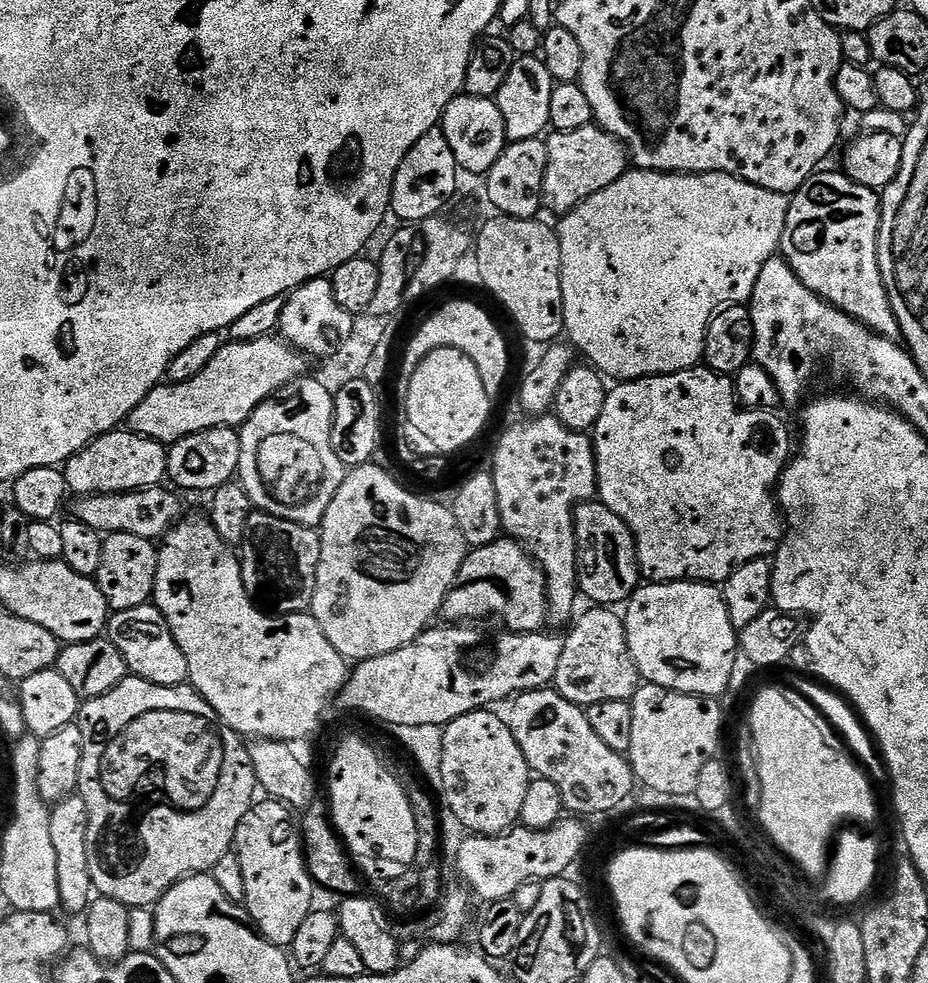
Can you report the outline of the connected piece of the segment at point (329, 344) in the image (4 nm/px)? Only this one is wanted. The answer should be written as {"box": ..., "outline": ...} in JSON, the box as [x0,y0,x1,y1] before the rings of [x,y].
{"box":[278,278,353,358],"outline":[[[321,278],[306,282],[285,299],[278,332],[291,347],[297,348],[309,358],[332,355],[335,357],[350,338],[353,319],[349,312],[338,306],[331,279]]]}

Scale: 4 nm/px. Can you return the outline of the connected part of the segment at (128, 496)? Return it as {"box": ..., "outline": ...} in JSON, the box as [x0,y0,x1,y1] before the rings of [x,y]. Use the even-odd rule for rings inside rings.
{"box":[70,486,182,542],"outline":[[[164,486],[155,488],[143,488],[137,492],[119,492],[118,494],[100,494],[98,496],[86,496],[75,501],[72,512],[70,508],[71,519],[82,522],[90,526],[90,530],[107,534],[110,532],[125,532],[126,534],[138,534],[138,538],[146,538],[153,542],[159,541],[167,536],[168,531],[175,528],[182,519],[180,513],[180,500],[176,496],[168,496]]]}

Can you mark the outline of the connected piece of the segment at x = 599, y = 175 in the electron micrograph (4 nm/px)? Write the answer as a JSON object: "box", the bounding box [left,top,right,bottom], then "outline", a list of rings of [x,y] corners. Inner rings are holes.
{"box":[542,123,630,214],"outline":[[[595,123],[582,126],[582,130],[552,132],[546,140],[546,178],[542,182],[543,207],[555,214],[563,214],[576,208],[590,194],[606,190],[610,182],[618,182],[629,171],[630,157],[620,141]]]}

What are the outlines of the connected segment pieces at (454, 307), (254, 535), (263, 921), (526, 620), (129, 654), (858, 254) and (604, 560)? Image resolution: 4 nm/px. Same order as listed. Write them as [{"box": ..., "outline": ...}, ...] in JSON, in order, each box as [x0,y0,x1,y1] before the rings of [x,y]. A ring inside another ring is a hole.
[{"box":[400,300,512,398],"outline":[[[452,300],[449,304],[444,304],[412,337],[408,340],[408,345],[404,348],[404,361],[400,364],[400,384],[407,386],[410,378],[414,378],[414,370],[418,370],[418,366],[426,359],[426,357],[439,348],[453,348],[462,354],[466,354],[466,358],[470,358],[470,362],[474,362],[474,366],[478,366],[478,378],[482,378],[482,386],[486,386],[486,394],[490,398],[496,398],[496,395],[504,388],[504,383],[508,380],[508,367],[511,366],[512,360],[508,357],[508,340],[504,337],[502,329],[496,325],[496,320],[483,308],[480,304],[475,304],[472,300]]]},{"box":[240,510,320,614],"outline":[[[259,510],[253,511],[244,535],[240,569],[248,595],[257,605],[276,614],[308,612],[314,598],[319,561],[320,534],[317,529],[298,522],[286,522],[286,518],[274,518]]]},{"box":[234,798,314,949],"outline":[[[264,798],[238,822],[234,851],[242,862],[242,878],[246,878],[243,907],[257,932],[274,946],[287,949],[294,942],[302,922],[314,911],[314,883],[308,872],[301,829],[293,809],[274,799]]]},{"box":[442,538,548,632],"outline":[[[501,538],[490,546],[474,548],[465,556],[453,588],[446,594],[442,616],[448,622],[480,622],[483,616],[501,616],[507,631],[539,632],[545,627],[548,618],[548,584],[544,581],[544,571],[540,565],[514,540]]]},{"box":[106,602,188,686],"outline":[[[149,602],[142,606],[134,606],[134,610],[112,612],[108,617],[106,636],[114,646],[118,646],[118,654],[126,658],[126,666],[131,675],[141,676],[146,682],[154,682],[158,686],[175,686],[188,680],[186,654],[182,654],[178,642],[174,642],[174,634],[170,634],[170,626],[163,614],[156,609],[155,603]]]},{"box":[779,170,901,340],"outline":[[[817,170],[788,201],[786,226],[780,239],[779,255],[784,257],[794,270],[794,274],[814,294],[818,294],[827,304],[854,318],[859,324],[878,333],[887,340],[901,339],[898,318],[890,306],[882,270],[878,262],[878,234],[880,233],[880,202],[877,189],[867,188],[854,182],[843,171],[824,172]]]},{"box":[576,502,642,606],"outline":[[[581,502],[576,517],[576,575],[578,588],[596,606],[623,605],[631,600],[642,583],[640,563],[636,560],[636,539],[632,531],[610,510],[599,502]]]}]

